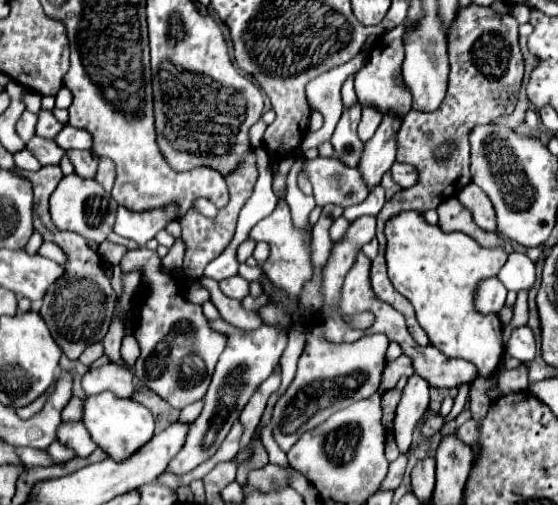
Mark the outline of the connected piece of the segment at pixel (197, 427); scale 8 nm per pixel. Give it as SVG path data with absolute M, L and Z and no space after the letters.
M223 320L211 322L211 326L217 332L227 334L227 348L217 362L211 386L205 394L203 412L191 424L191 430L189 430L189 436L187 436L183 450L167 466L169 472L175 472L175 474L183 474L183 472L197 468L201 462L207 462L219 450L219 446L225 440L227 432L231 430L233 422L239 418L243 406L249 402L249 398L257 390L257 386L279 364L279 358L281 358L285 346L287 346L287 334L283 334L275 328L269 328L269 326L261 326L253 332L239 330L239 328L235 328L235 326L231 326Z

